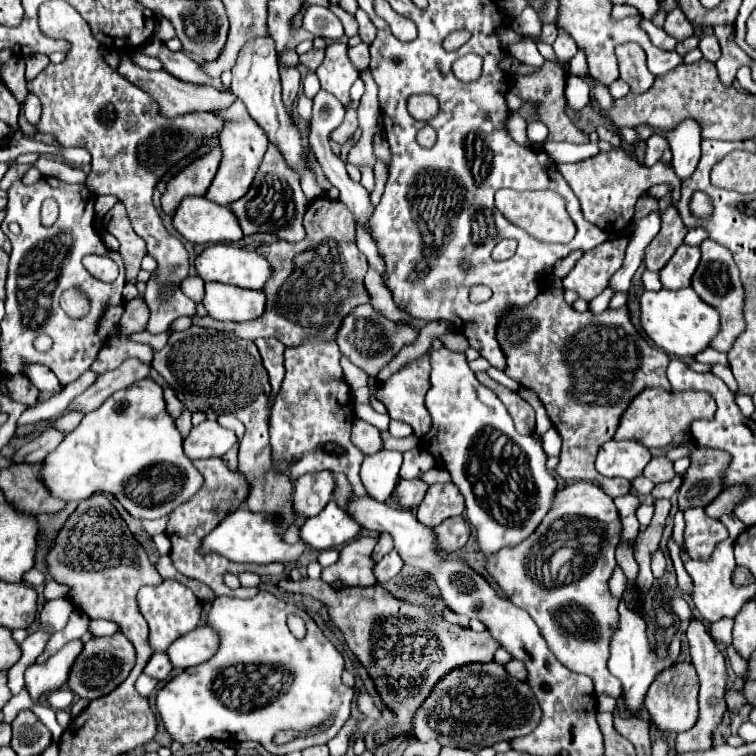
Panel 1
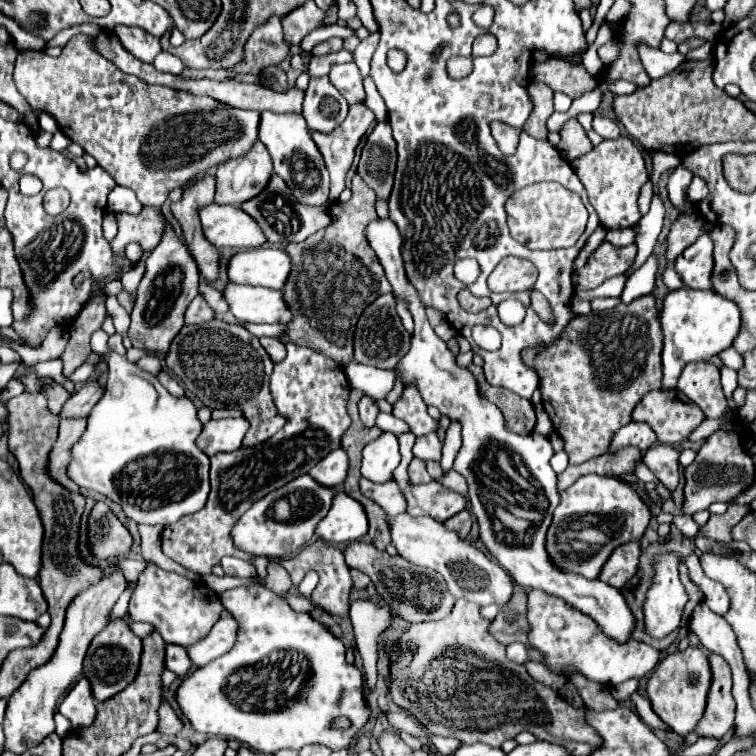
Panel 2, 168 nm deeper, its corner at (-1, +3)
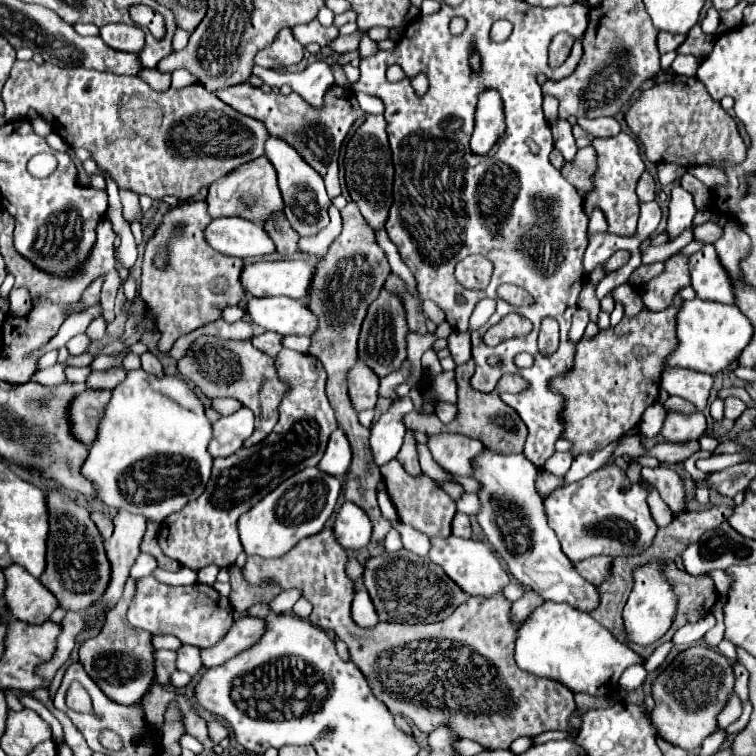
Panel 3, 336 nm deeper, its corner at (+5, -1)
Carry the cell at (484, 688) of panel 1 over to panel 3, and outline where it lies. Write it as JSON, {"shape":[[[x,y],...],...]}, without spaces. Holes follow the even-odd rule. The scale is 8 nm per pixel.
{"shape":[[[332,528],[324,532],[304,538],[296,548],[280,558],[262,558],[262,556],[248,556],[242,576],[248,584],[260,586],[264,582],[274,582],[282,590],[298,588],[302,596],[314,606],[310,614],[310,622],[324,628],[334,630],[340,640],[348,644],[350,660],[364,672],[368,678],[374,696],[388,704],[392,714],[402,714],[410,718],[422,732],[430,734],[440,724],[450,724],[452,730],[460,738],[470,738],[488,746],[496,748],[510,748],[510,744],[520,736],[538,736],[548,730],[572,730],[568,724],[568,702],[574,702],[574,694],[564,684],[534,676],[526,670],[520,670],[514,660],[514,642],[520,630],[520,622],[510,620],[510,606],[512,602],[504,600],[502,590],[490,598],[470,598],[464,602],[448,620],[436,624],[394,624],[394,622],[378,622],[374,628],[360,628],[352,620],[352,598],[354,598],[354,582],[346,576],[346,550],[338,544]]]}

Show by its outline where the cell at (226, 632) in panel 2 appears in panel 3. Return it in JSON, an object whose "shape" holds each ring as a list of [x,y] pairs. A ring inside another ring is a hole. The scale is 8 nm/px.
{"shape":[[[238,616],[236,624],[230,628],[228,636],[220,640],[220,644],[214,644],[212,648],[202,650],[202,662],[204,668],[220,666],[226,660],[234,658],[238,652],[244,652],[252,648],[266,632],[266,620],[258,616]]]}

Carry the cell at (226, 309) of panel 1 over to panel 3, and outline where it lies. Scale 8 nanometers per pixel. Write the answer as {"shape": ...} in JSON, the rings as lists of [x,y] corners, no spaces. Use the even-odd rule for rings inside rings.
{"shape":[[[288,296],[252,298],[248,300],[248,314],[254,324],[280,332],[282,336],[312,336],[318,328],[318,316],[308,304]]]}

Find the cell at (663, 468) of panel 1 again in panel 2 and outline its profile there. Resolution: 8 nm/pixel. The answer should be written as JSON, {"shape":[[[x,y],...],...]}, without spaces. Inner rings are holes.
{"shape":[[[654,444],[644,454],[642,462],[652,470],[652,474],[668,490],[674,490],[678,486],[678,478],[680,478],[680,472],[678,472],[678,456],[680,456],[680,452],[674,446]]]}

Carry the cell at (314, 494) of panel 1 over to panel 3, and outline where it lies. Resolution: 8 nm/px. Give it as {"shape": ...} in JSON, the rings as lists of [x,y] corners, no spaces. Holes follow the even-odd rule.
{"shape":[[[338,428],[332,432],[330,436],[330,442],[328,442],[328,448],[326,448],[326,454],[324,458],[320,460],[318,468],[322,472],[328,472],[332,476],[344,476],[348,466],[350,466],[350,458],[352,458],[352,450],[350,450],[350,442],[346,438],[346,434]]]}

